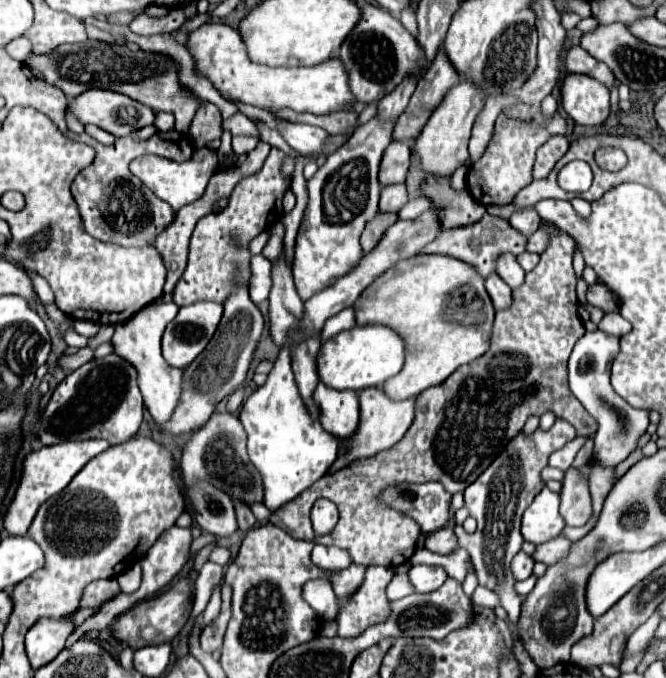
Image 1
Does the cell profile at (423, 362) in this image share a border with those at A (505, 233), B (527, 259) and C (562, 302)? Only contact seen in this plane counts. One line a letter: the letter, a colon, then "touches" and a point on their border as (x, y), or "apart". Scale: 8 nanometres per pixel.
A: touches (458, 258)
B: apart
C: touches (466, 363)

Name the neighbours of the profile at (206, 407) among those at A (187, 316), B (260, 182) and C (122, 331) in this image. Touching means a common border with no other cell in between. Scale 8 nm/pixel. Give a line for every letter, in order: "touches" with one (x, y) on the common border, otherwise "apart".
A: touches (211, 338)
B: touches (232, 286)
C: touches (178, 401)

